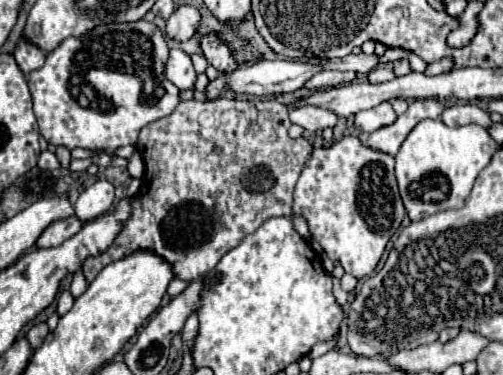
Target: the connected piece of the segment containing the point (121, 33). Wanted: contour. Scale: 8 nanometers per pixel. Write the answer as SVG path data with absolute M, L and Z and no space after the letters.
M114 22L108 26L96 26L80 38L66 38L56 50L46 54L42 68L28 74L30 94L34 98L34 114L38 118L40 136L54 144L86 150L116 150L128 144L136 144L140 130L156 122L178 106L178 88L166 80L164 66L168 60L168 44L156 24L140 22Z

